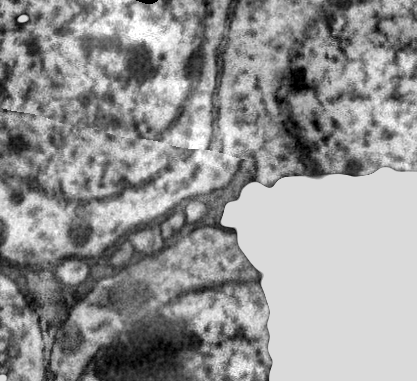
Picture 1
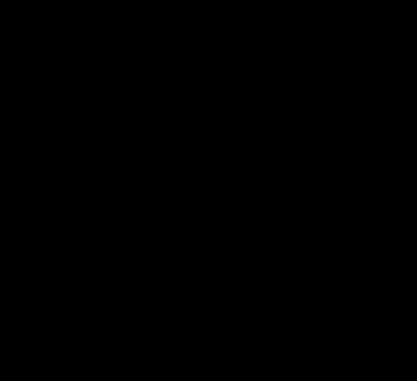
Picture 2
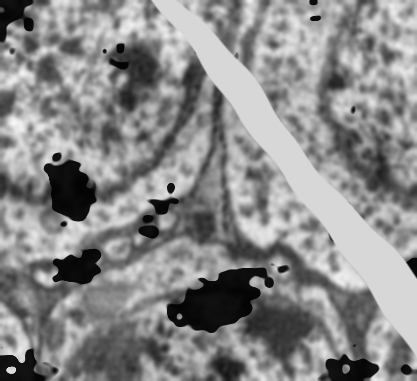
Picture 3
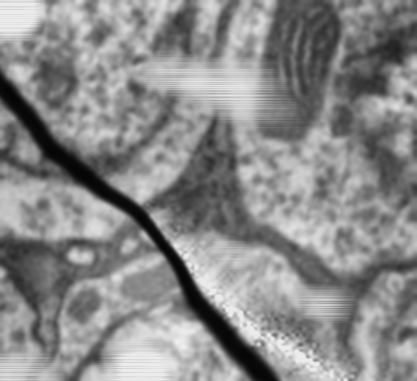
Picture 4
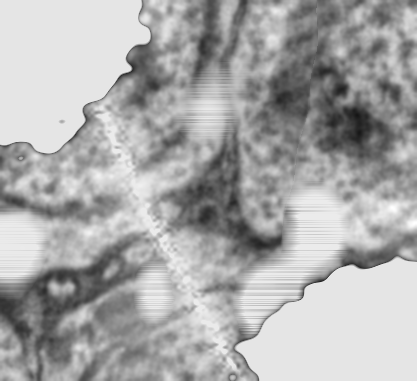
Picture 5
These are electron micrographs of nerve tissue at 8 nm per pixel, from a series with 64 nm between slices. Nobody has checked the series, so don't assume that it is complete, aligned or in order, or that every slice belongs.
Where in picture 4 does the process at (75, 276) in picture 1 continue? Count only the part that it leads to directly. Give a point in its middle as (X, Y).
(78, 255)

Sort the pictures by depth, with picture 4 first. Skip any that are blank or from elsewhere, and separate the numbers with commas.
4, 5, 3, 1

